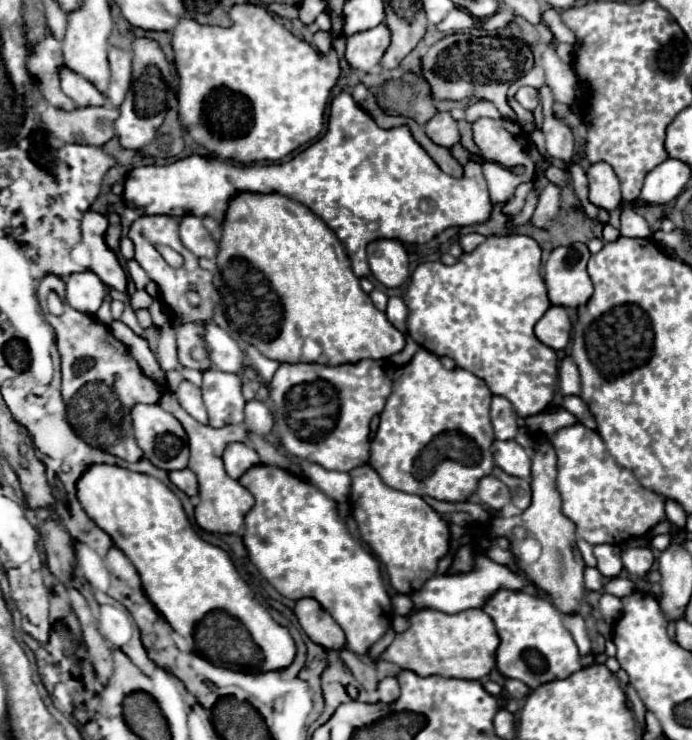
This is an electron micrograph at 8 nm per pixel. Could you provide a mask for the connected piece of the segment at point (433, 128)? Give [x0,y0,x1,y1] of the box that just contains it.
[424,112,460,148]

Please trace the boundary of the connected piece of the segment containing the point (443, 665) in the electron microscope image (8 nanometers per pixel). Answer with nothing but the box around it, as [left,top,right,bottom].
[382,608,498,680]

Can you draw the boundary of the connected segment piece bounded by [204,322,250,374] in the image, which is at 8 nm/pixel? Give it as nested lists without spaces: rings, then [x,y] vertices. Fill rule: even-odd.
[[[214,322],[204,324],[204,328],[206,328],[204,340],[210,346],[210,358],[214,368],[238,374],[244,368],[245,350],[250,344],[245,343],[245,348],[241,348],[241,343],[236,342],[235,337],[222,330],[220,326],[216,326]]]

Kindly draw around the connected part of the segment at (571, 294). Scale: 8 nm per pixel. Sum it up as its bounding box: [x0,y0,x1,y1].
[544,248,594,308]

